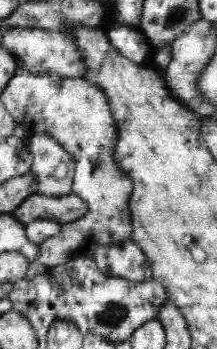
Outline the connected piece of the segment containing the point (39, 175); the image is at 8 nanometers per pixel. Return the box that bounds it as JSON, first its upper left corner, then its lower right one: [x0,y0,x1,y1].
[25,135,75,197]

